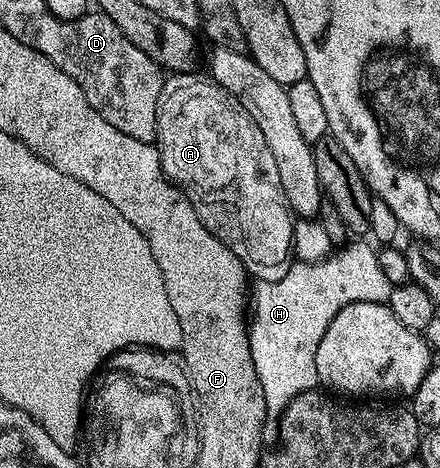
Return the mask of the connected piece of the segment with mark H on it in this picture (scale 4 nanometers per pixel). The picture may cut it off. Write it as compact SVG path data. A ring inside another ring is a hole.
M348 242L321 261L312 264L292 263L291 269L280 280L259 282L249 292L249 323L247 337L253 358L253 370L257 370L257 382L267 407L267 416L278 418L297 394L312 391L319 384L317 374L317 346L329 330L329 322L345 306L353 302L377 302L387 304L391 298L392 285L381 271L378 251L367 244Z

